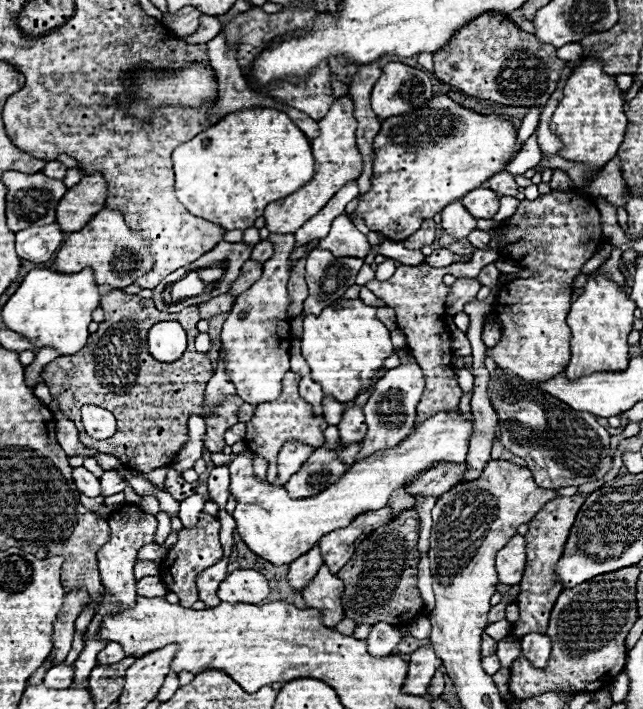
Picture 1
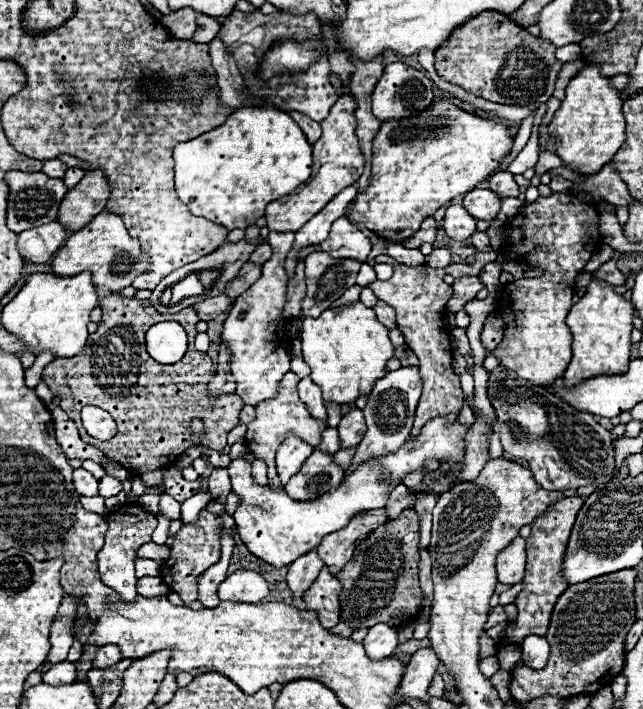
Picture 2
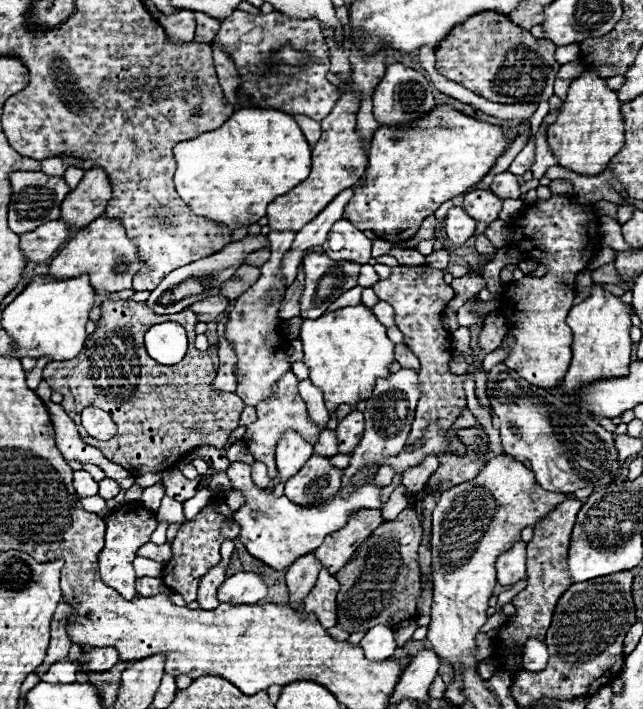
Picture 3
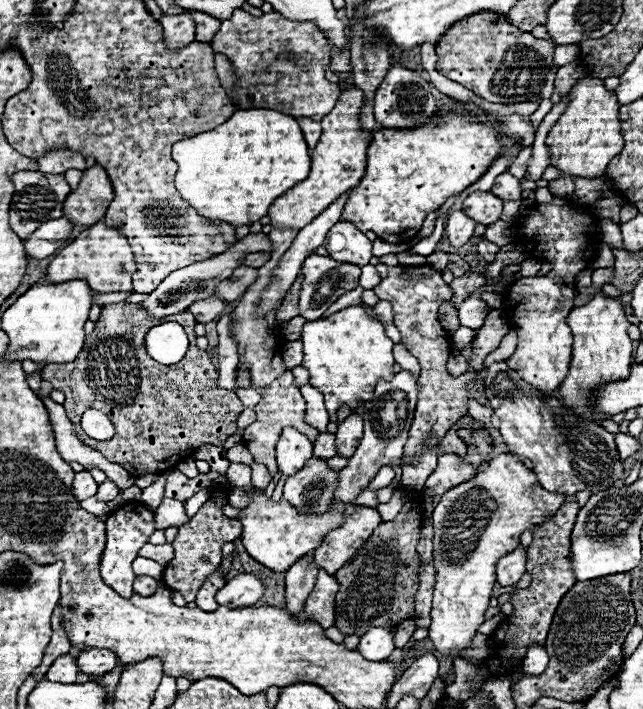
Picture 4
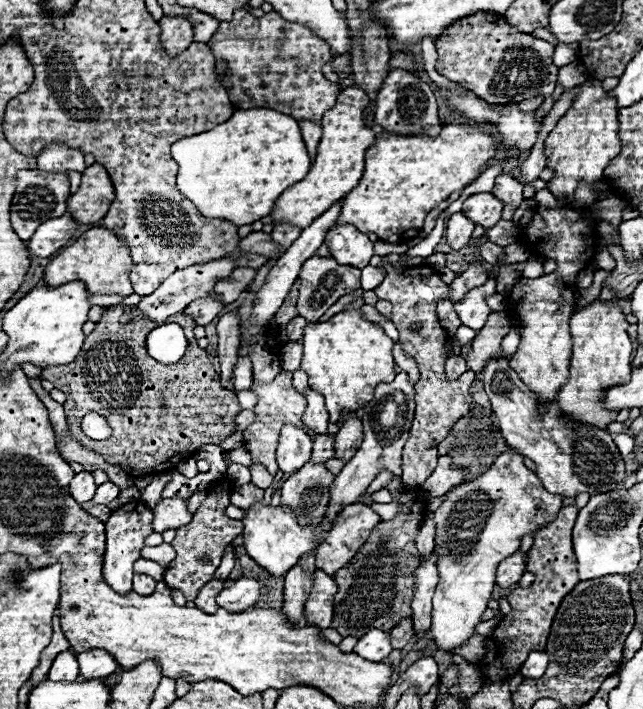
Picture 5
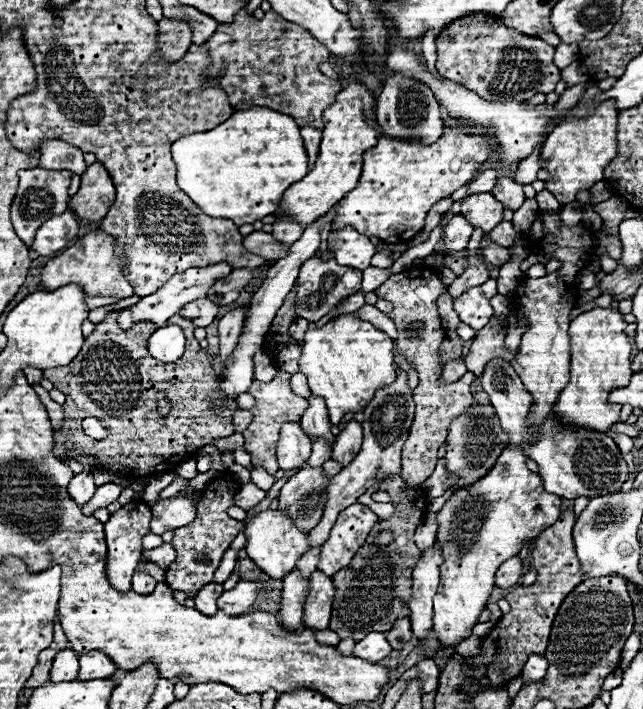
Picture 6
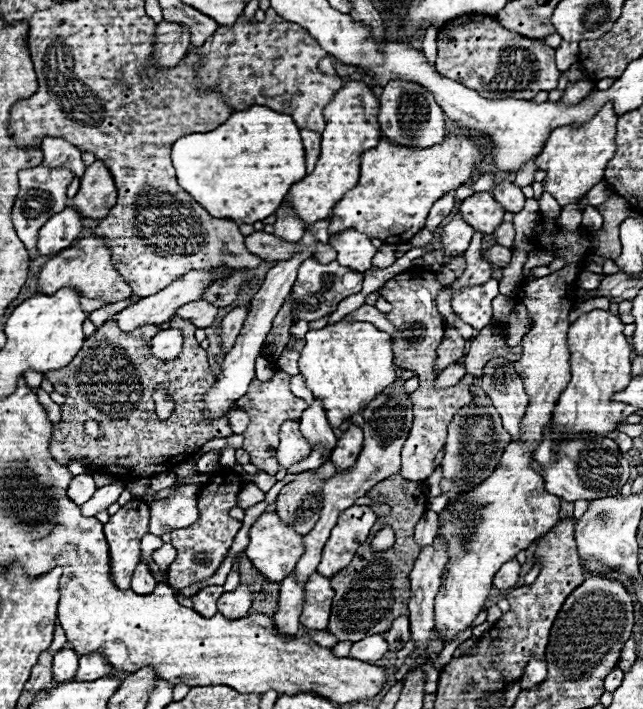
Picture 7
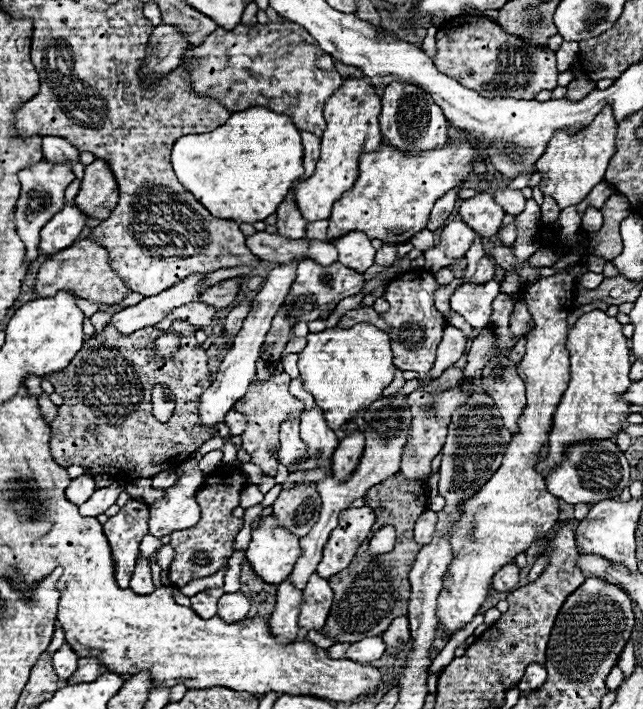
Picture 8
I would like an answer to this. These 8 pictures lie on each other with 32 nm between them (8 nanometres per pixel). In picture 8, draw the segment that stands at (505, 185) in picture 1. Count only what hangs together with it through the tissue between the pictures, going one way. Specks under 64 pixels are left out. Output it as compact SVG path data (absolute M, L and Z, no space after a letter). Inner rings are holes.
M502 188L494 194L494 200L502 206L502 210L510 216L518 216L524 210L526 198L522 196L522 192L518 190L510 190L510 188Z

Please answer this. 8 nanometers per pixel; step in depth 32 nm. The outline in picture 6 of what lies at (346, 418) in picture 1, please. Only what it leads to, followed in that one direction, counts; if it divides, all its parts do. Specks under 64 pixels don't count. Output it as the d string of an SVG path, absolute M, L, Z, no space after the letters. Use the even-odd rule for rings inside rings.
M352 420L346 424L340 436L336 436L336 442L332 446L332 460L340 462L344 468L360 452L360 446L362 446L362 426Z

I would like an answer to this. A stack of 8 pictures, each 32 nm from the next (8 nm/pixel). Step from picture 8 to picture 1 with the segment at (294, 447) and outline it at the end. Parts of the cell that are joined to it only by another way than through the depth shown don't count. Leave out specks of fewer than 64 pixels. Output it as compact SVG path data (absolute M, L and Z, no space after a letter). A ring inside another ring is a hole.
M288 440L282 444L278 452L278 478L280 484L286 484L292 474L300 470L300 464L312 454L312 448L306 444L300 444L298 440Z

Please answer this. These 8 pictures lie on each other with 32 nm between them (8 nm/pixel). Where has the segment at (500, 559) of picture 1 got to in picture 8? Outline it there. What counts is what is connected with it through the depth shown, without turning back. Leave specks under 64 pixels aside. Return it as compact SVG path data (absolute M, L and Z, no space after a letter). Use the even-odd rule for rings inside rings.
M506 564L500 572L496 572L496 576L492 578L492 590L496 592L508 592L512 588L516 588L518 584L518 574L520 568L516 564Z

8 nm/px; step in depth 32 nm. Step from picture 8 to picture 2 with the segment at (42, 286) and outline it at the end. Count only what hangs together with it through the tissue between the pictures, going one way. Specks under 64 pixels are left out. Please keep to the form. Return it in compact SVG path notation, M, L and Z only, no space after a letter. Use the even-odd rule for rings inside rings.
M106 210L98 214L88 226L74 232L52 260L52 274L76 276L80 272L92 272L92 284L96 288L108 288L110 292L120 292L132 286L132 280L146 268L148 258L142 254L138 240L128 236L120 216L114 216Z

